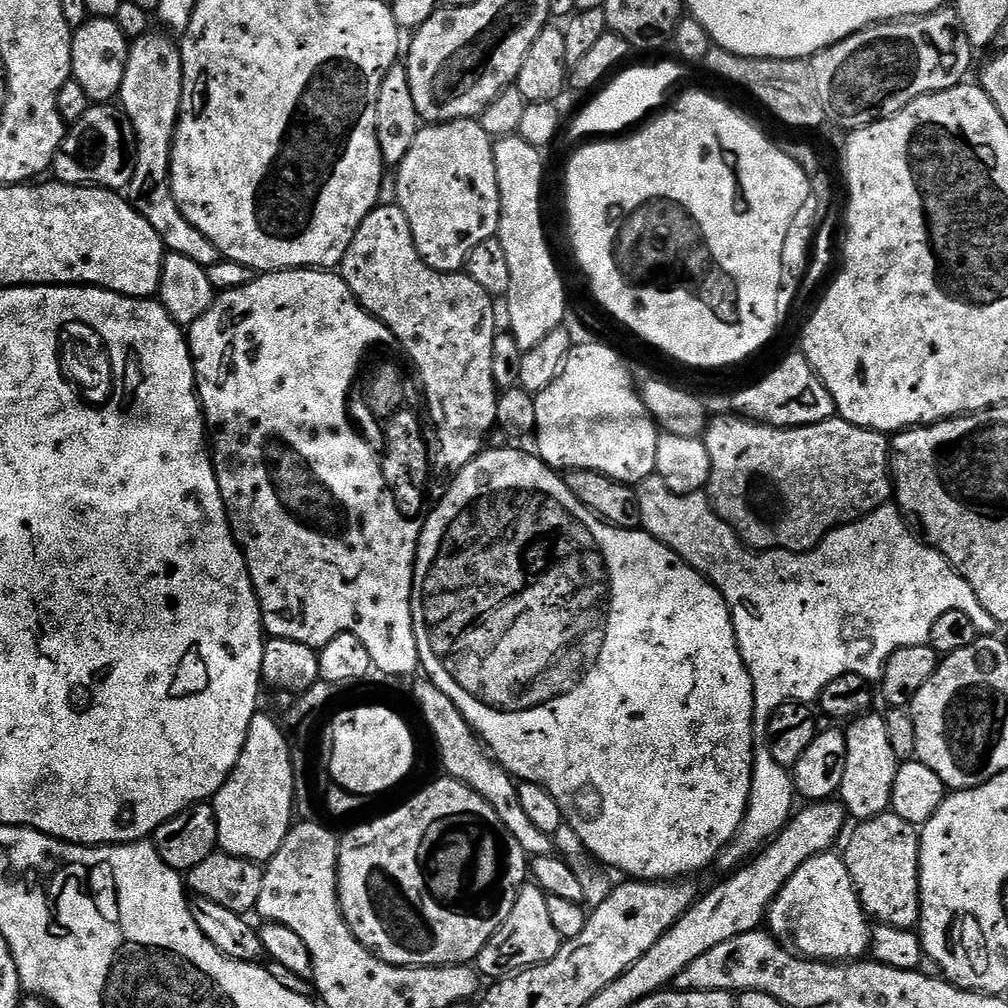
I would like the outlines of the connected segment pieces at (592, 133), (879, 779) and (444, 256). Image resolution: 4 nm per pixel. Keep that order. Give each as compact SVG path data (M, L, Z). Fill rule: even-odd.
M679 63L676 64L656 64L653 68L625 67L619 75L612 78L617 78L617 80L609 79L591 97L593 100L577 114L576 121L572 124L573 138L580 140L576 142L584 142L589 138L608 138L613 134L623 133L625 130L639 125L645 118L651 117L661 107L659 104L663 102L664 95L668 92L668 87L680 76L681 65ZM631 124L636 125L631 126ZM623 128L628 129L623 130Z
M861 714L847 725L846 774L842 774L842 786L838 793L839 803L853 821L869 820L889 811L892 807L892 791L898 761L886 734L883 715Z
M479 119L455 120L445 124L429 124L421 127L419 134L414 138L414 146L410 146L410 154L406 154L406 158L402 158L400 167L395 169L396 203L400 205L400 209L406 214L406 222L410 222L410 234L414 238L414 246L418 250L418 254L426 262L426 266L430 266L439 272L459 272L467 265L468 255L470 250L474 250L474 246L493 239L499 233L500 191L498 190L498 174L494 170L493 143L493 137L488 136L486 130L482 130Z

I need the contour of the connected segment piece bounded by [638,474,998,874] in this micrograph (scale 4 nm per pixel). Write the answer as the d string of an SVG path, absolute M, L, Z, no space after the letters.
M653 474L640 481L638 485L638 502L640 503L640 522L643 531L651 534L656 540L662 541L672 552L677 552L695 572L703 574L724 595L724 600L727 602L728 609L732 615L732 625L734 626L736 641L754 686L756 716L752 720L752 785L750 786L748 809L744 815L744 821L739 832L728 843L727 848L720 853L718 861L718 868L721 868L724 874L728 874L741 867L749 858L755 857L769 841L788 825L788 821L794 812L792 803L797 803L798 800L796 785L792 782L789 769L778 766L778 762L774 762L774 757L772 757L770 750L766 746L768 720L773 712L778 710L778 706L793 702L819 701L822 690L826 686L830 686L830 682L834 682L834 678L842 678L842 674L858 674L866 681L879 681L880 677L884 675L884 667L890 658L890 654L894 654L894 650L902 650L906 646L928 644L930 630L934 630L934 622L938 622L938 618L942 618L942 614L950 614L950 610L958 610L962 614L966 614L966 618L970 618L974 622L976 631L980 634L995 633L998 625L994 618L990 618L990 614L986 614L986 610L982 610L982 602L978 602L978 594L974 594L974 590L970 590L970 582L966 582L966 578L962 578L953 570L950 562L938 549L930 547L928 543L913 531L904 513L900 511L895 503L889 502L883 504L878 510L874 510L868 516L862 517L861 520L856 520L853 524L843 524L841 528L834 529L817 548L812 549L810 552L781 552L779 550L761 552L759 550L749 550L745 545L741 544L740 539L736 536L736 531L717 514L712 506L711 499L704 492L679 496L668 489L666 482L662 482L660 476Z

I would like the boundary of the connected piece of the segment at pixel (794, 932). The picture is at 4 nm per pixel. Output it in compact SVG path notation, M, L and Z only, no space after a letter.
M829 850L811 856L782 886L782 890L768 907L766 917L767 931L771 932L786 948L792 949L797 956L806 956L810 960L827 960L829 962L851 962L861 959L870 948L870 920L860 905L850 870L846 870L843 855Z

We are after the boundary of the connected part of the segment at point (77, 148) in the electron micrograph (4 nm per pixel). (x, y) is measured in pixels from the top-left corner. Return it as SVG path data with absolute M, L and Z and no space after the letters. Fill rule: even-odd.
M96 102L80 116L76 125L69 127L56 157L52 159L51 171L62 184L78 184L82 188L127 189L134 178L136 165L136 135L130 118L123 108L112 102Z

